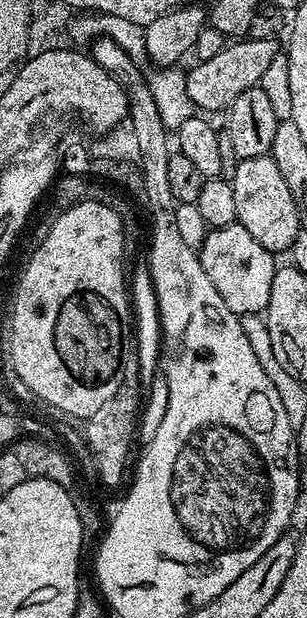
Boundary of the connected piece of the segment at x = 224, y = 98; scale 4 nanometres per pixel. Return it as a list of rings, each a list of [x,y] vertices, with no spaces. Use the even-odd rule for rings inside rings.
[[[248,36],[246,39],[235,39],[230,43],[224,44],[222,51],[218,55],[213,55],[213,59],[205,59],[195,63],[195,66],[191,70],[187,69],[185,76],[187,81],[188,97],[192,101],[194,108],[199,111],[207,111],[203,109],[220,109],[220,111],[226,110],[233,103],[233,99],[237,99],[237,95],[241,95],[241,91],[249,91],[250,89],[256,88],[261,79],[261,75],[265,75],[265,71],[269,68],[269,63],[281,52],[281,45],[278,45],[278,40],[275,37],[253,37]]]

